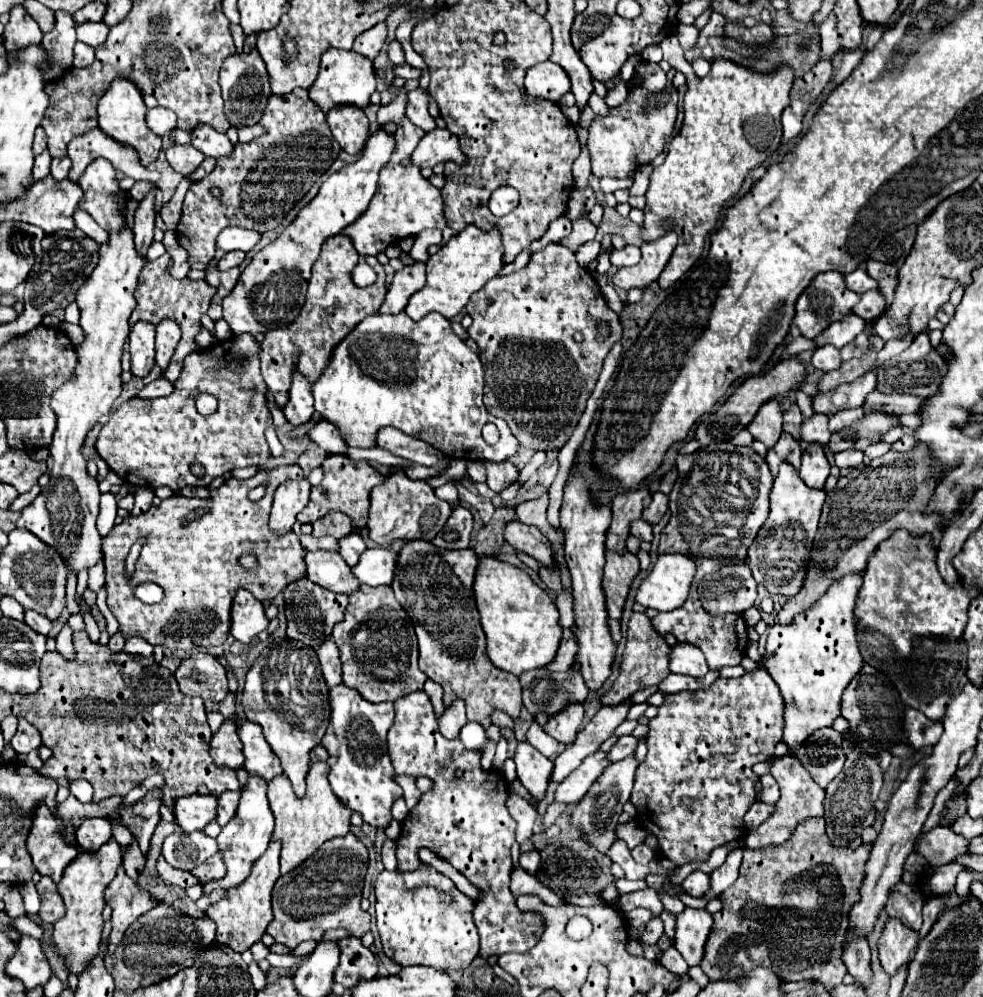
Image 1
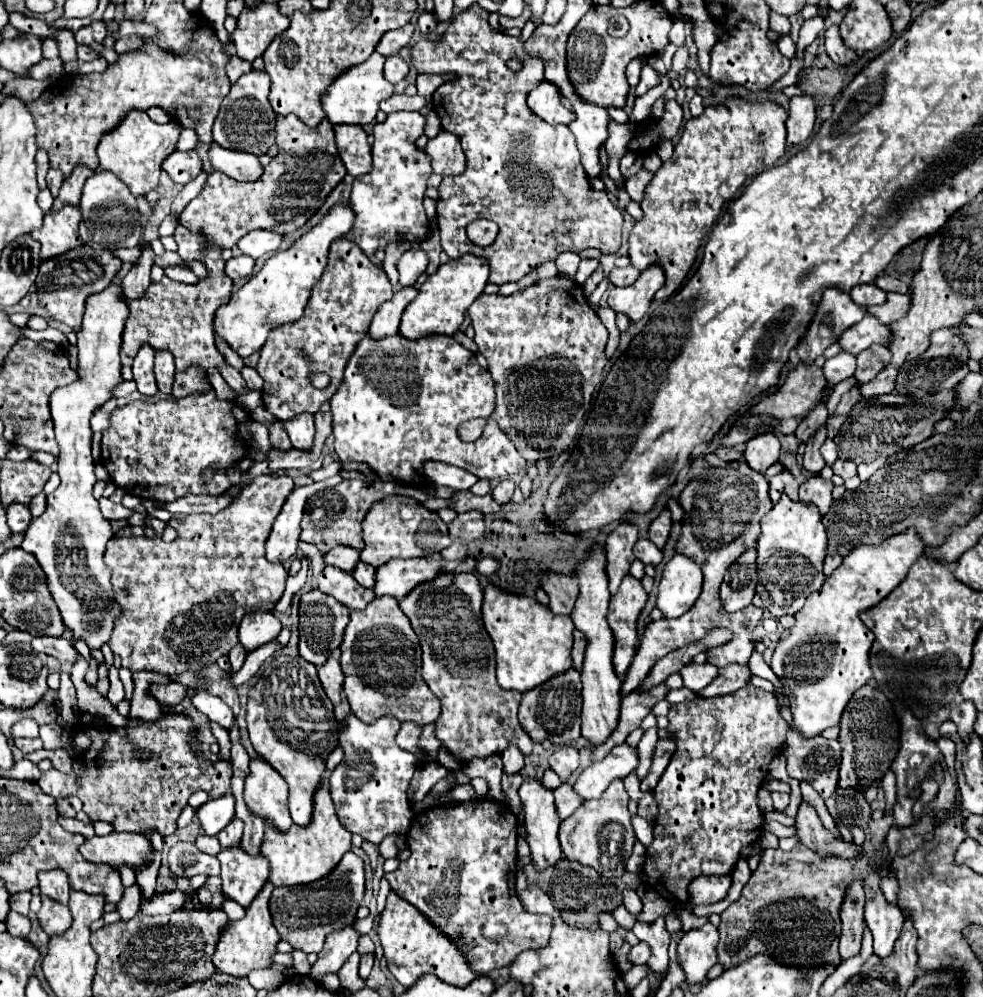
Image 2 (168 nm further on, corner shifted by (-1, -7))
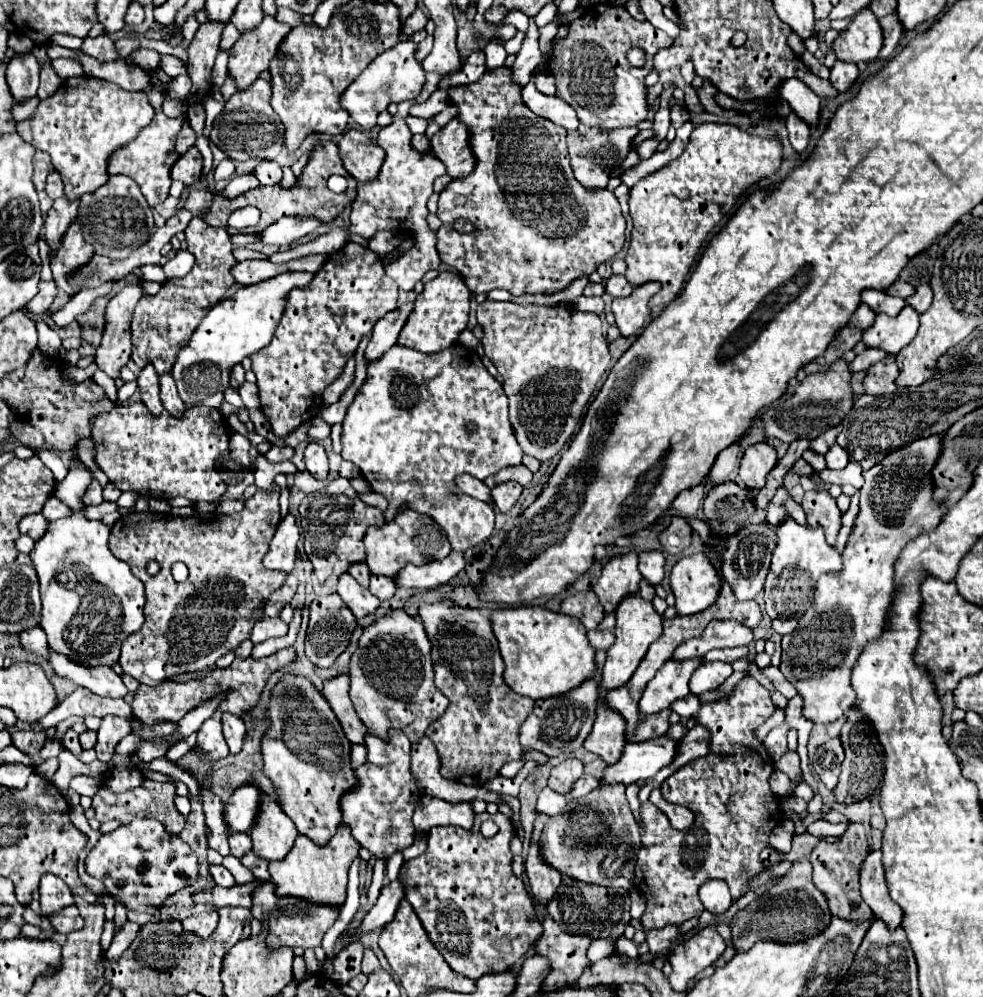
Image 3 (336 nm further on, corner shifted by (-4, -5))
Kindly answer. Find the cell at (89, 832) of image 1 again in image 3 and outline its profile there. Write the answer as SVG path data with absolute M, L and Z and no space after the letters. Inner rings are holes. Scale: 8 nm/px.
M133 820L127 826L103 834L85 860L87 872L101 880L107 892L121 900L129 910L155 912L165 898L197 878L197 856L173 834L167 834L157 820Z

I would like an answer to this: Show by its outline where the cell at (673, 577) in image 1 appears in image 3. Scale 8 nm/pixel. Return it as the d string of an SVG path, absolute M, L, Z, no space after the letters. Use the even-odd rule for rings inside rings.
M703 552L683 556L673 566L669 580L679 616L697 614L709 608L717 600L721 588L719 574Z

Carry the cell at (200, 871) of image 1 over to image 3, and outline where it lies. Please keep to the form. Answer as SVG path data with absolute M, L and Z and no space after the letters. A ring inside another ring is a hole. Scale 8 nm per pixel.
M211 908L211 910L205 910L205 912L199 912L199 914L189 916L187 920L183 920L183 926L185 926L185 930L195 932L195 934L199 934L201 938L205 938L205 936L209 936L209 934L215 930L217 920L219 920L217 910Z

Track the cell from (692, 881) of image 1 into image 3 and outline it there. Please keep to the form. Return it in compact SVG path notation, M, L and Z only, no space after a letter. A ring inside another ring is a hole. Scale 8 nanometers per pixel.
M717 878L705 882L699 888L699 898L701 898L703 906L713 914L723 914L733 902L733 898L729 894L729 886L723 880L717 880Z

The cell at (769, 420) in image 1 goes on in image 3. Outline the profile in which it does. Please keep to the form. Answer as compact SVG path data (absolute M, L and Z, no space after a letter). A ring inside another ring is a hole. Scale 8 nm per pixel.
M759 442L745 450L741 468L739 468L739 480L747 488L763 488L765 476L773 470L777 464L777 452L771 444Z

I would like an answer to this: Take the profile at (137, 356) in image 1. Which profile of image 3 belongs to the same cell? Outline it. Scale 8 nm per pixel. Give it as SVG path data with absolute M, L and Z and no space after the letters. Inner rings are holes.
M147 364L139 372L137 384L139 384L143 404L151 410L151 414L161 414L163 406L161 406L161 400L159 400L159 374L153 370L153 364Z

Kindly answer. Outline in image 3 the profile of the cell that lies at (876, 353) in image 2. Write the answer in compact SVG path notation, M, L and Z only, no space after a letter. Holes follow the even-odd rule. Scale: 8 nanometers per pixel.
M887 354L883 360L875 362L863 378L863 388L865 394L873 394L873 396L889 396L897 390L897 386L893 384L893 380L899 374L899 366L895 360L895 354Z

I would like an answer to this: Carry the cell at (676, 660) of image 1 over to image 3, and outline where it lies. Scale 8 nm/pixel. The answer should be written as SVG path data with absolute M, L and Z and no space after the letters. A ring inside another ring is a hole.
M719 660L705 662L693 672L693 676L689 680L689 688L693 694L703 694L707 690L719 688L731 676L731 672L733 672L733 668L727 662L719 662Z

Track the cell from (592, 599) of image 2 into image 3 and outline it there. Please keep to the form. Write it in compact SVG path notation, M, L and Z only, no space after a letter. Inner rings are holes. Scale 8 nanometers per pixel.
M597 670L593 674L593 680L599 686L599 698L597 698L597 718L593 724L593 730L589 732L585 740L585 748L589 752L595 752L601 756L607 764L617 762L621 756L621 750L625 746L625 718L617 710L611 710L607 706L607 688L601 686L601 672Z

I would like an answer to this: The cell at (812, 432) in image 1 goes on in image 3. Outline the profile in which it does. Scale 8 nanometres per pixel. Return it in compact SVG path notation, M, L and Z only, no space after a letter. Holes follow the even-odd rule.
M833 444L825 454L825 460L827 460L827 468L845 468L849 462L849 456L845 454L845 450L841 450L841 446Z

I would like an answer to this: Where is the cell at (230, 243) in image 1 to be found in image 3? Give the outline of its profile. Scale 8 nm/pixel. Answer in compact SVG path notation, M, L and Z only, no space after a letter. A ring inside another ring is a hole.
M281 218L273 226L267 226L259 232L259 242L265 246L289 246L291 242L299 240L301 236L311 234L317 226L321 226L315 218Z

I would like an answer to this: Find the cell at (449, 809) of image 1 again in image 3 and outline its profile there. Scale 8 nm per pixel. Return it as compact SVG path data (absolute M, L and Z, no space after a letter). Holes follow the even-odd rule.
M501 812L475 814L475 824L469 830L435 826L427 832L427 850L419 858L403 862L399 872L399 882L405 888L405 900L417 912L435 948L443 954L443 958L455 972L473 980L491 972L507 972L543 936L543 926L535 916L529 892L511 870L513 836L515 826ZM487 818L499 826L499 832L493 838L485 838L481 834L481 824Z

